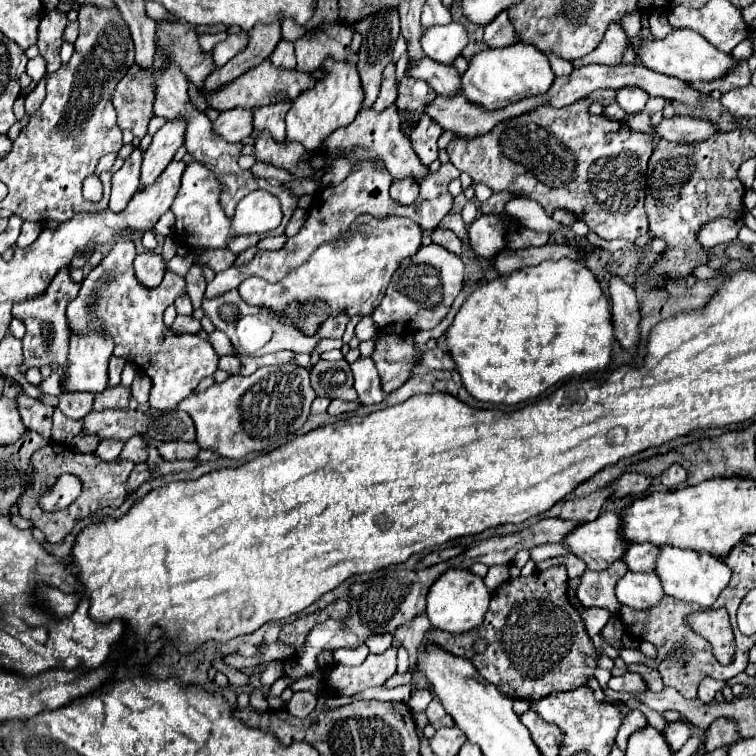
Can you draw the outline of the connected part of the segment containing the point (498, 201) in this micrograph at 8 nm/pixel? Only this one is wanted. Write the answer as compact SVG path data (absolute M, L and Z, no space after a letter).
M502 191L502 193L494 193L488 201L484 201L480 205L480 211L482 213L496 213L496 215L506 215L504 213L504 203L510 201L514 195L510 195L508 191Z

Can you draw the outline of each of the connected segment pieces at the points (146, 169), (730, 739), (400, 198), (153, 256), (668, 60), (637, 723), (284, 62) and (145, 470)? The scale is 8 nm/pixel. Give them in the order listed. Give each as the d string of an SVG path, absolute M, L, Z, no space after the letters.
M184 119L166 121L166 125L152 135L152 143L146 149L142 161L140 189L152 185L160 177L166 165L174 159L174 153L184 145L182 141L184 141Z
M716 719L708 729L708 735L706 735L706 741L704 741L704 749L706 751L714 751L718 747L732 745L738 739L740 739L738 727L736 727L736 723L732 719Z
M404 179L404 181L394 181L392 187L390 187L390 197L400 203L400 205L410 205L416 201L418 197L418 187L416 183L410 179Z
M146 251L146 253L136 255L134 271L136 271L138 281L144 287L158 287L164 279L164 273L166 273L166 261L160 253Z
M676 29L664 39L646 41L640 47L640 61L642 61L644 67L648 67L652 71L672 75L676 79L682 79L684 83L722 79L722 77L730 75L742 63L740 59L732 57L730 53L724 53L718 47L712 47L712 43L708 43L696 31L688 31L688 29Z
M632 709L630 713L626 713L624 719L622 719L622 727L618 731L618 737L616 737L616 745L624 751L626 749L626 743L628 743L628 737L632 735L632 731L642 729L644 725L646 725L646 717L644 717L642 711Z
M280 41L274 49L274 53L270 55L270 61L280 69L294 69L296 67L294 45L290 41Z
M138 463L138 465L134 467L130 479L128 479L128 491L130 491L130 493L136 491L136 489L138 489L144 481L148 481L148 479L152 479L152 471L150 471L148 463Z

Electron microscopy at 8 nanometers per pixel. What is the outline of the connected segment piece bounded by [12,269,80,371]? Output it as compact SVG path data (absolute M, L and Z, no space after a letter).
M60 269L58 275L48 285L48 291L44 295L36 295L36 299L28 299L28 303L16 303L12 307L12 317L18 317L26 323L26 335L22 339L24 343L24 361L20 365L20 371L26 371L28 367L64 367L66 355L68 355L68 337L70 329L66 323L66 305L78 295L80 285L70 279L68 269Z

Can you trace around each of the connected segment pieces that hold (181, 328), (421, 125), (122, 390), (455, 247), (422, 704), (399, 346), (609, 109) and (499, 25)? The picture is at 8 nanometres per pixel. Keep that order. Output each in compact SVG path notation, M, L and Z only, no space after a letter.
M178 315L176 321L172 323L172 331L178 333L178 335L180 335L180 333L198 333L198 331L200 331L200 321L194 319L192 315L190 315L190 317Z
M422 115L416 129L410 135L412 147L416 151L416 155L420 157L420 161L428 167L434 159L438 159L438 147L436 141L442 133L442 127L428 115Z
M118 385L118 387L108 387L104 393L98 393L94 399L94 411L102 409L128 409L130 403L130 387Z
M436 229L434 233L432 233L432 241L434 243L438 243L438 245L442 245L442 247L446 247L450 253L456 253L456 255L460 255L462 253L462 241L458 239L458 235L454 233L454 231L450 231L450 229Z
M430 689L416 690L412 693L407 705L410 707L412 713L425 712L433 697L434 694Z
M380 335L376 339L372 361L380 373L384 393L400 389L412 377L412 367L420 363L420 353L420 347L416 347L410 335Z
M613 102L604 107L602 114L607 118L616 121L622 121L627 116L626 112L618 105L617 102Z
M500 13L492 23L486 25L484 29L484 43L488 47L506 47L506 45L512 45L516 43L516 33L514 33L514 27L508 19L508 13Z

